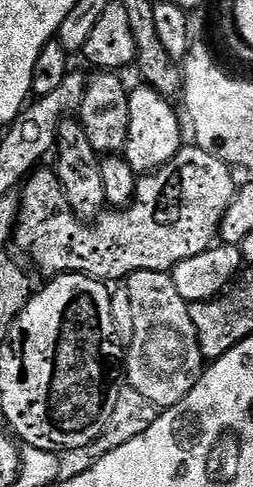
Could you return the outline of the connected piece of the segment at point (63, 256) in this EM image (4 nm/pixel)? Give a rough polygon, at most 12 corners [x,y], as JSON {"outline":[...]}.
{"outline":[[183,145],[106,223],[53,170],[20,188],[16,239],[50,277],[169,273],[215,246],[230,164]]}

